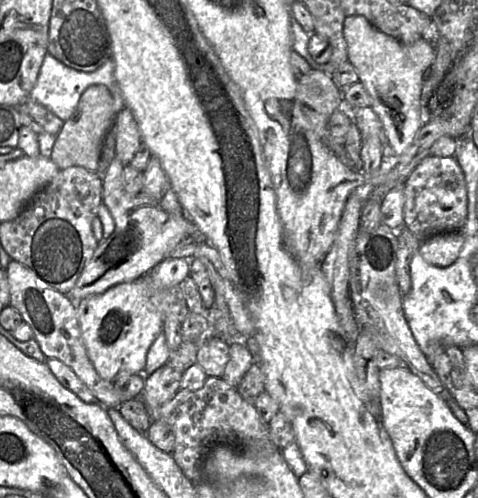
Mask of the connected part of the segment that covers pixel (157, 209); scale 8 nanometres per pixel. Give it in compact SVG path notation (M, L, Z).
M115 157L102 177L102 202L114 219L115 230L99 244L68 295L75 303L102 294L117 284L137 280L165 260L184 238L197 233L185 213L182 215L165 211L156 199L143 190L136 194L127 193L122 182L123 167L123 163Z

